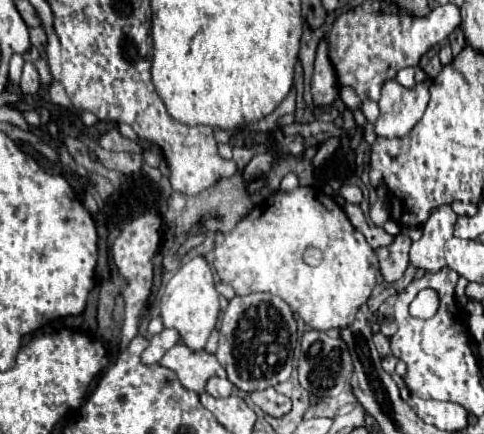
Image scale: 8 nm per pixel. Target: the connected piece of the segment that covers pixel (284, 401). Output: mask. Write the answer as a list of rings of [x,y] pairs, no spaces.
[[[273,387],[265,391],[253,391],[249,397],[269,417],[283,417],[291,411],[291,399],[287,395],[277,393]]]

